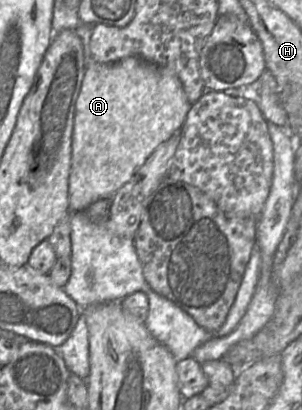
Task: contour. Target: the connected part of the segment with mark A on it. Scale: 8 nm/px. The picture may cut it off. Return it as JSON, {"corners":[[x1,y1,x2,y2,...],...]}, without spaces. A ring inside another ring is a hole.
{"corners":[[136,56,107,63,92,59,87,63,75,105,68,188,69,210,84,211,98,200,109,196,112,198,157,147,180,131,191,105,181,81,167,68]]}

